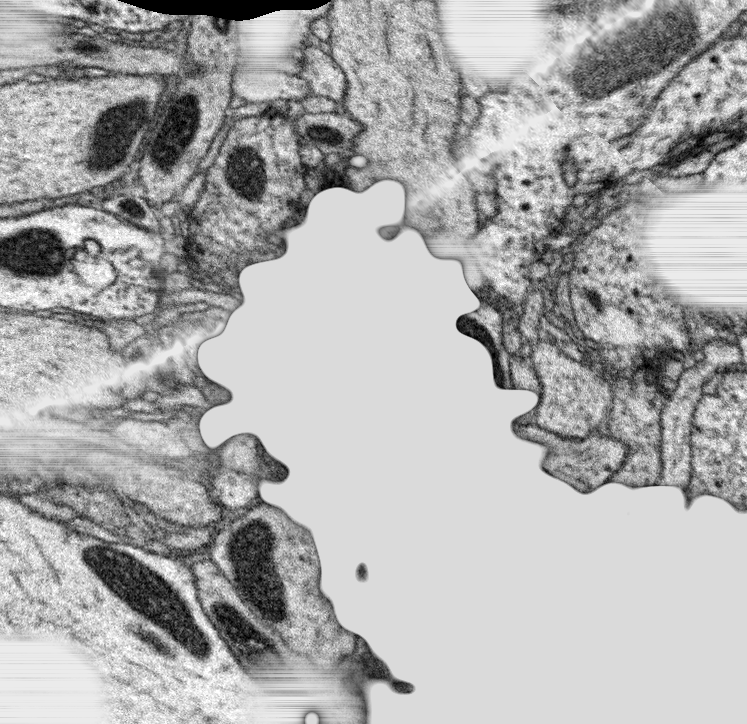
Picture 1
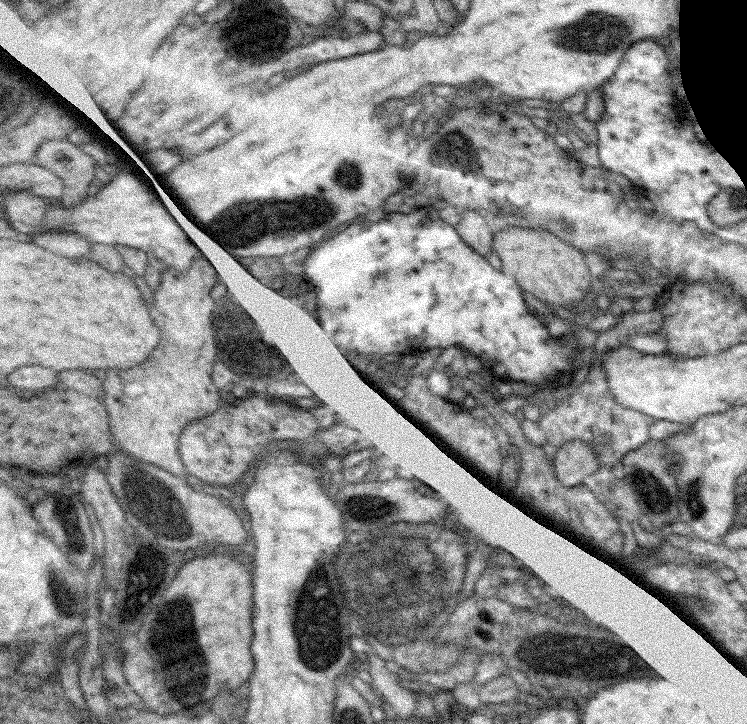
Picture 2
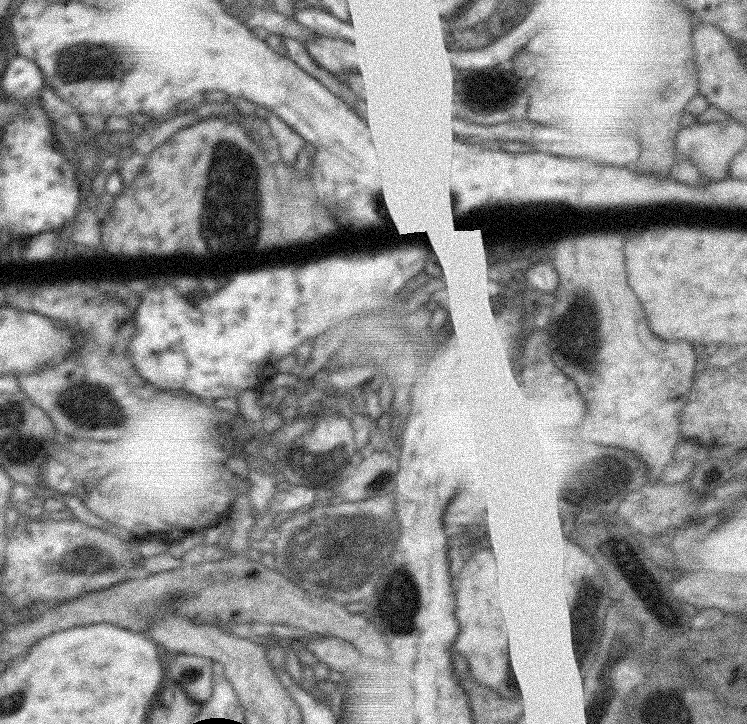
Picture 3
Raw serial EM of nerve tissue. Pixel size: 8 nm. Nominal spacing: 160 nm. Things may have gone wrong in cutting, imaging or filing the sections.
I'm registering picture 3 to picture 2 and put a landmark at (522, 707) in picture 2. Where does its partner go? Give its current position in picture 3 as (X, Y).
(196, 645)

